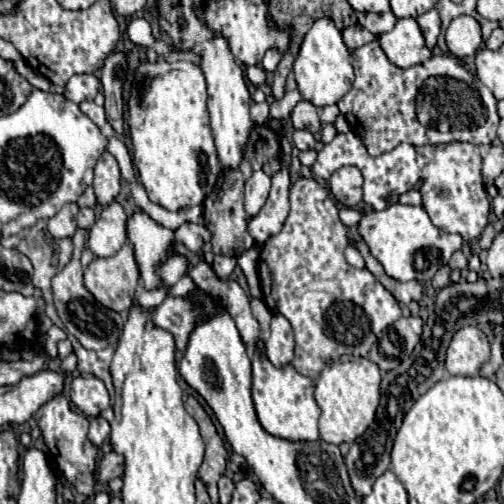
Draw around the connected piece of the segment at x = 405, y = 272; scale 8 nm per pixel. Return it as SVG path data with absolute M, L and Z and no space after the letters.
M399 202L391 204L387 210L371 210L365 214L359 222L359 234L367 242L373 258L377 258L385 272L399 282L431 280L437 270L449 262L451 254L463 248L463 236L433 226L423 206L403 206Z

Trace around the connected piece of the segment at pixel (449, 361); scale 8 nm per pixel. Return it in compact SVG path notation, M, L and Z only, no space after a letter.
M463 326L451 338L451 344L449 344L447 356L445 356L445 368L451 376L475 376L479 372L481 364L489 360L489 354L491 354L491 350L489 350L487 336L477 326Z

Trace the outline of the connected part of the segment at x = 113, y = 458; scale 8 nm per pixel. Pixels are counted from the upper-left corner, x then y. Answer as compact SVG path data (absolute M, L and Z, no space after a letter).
M109 452L109 454L103 454L103 458L99 460L97 464L97 472L95 472L95 480L101 482L101 484L107 484L111 478L117 478L117 476L123 476L123 456L115 454L115 452Z

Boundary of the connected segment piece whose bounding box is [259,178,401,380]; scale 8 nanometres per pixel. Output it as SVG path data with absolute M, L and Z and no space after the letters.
M301 178L291 186L289 200L291 212L285 220L283 230L277 236L269 238L261 250L259 280L263 300L269 306L269 310L273 314L283 314L293 326L297 346L291 366L299 374L317 380L323 366L329 360L335 360L337 356L353 354L367 358L377 334L401 318L401 308L391 296L391 292L387 292L369 270L357 270L351 264L347 264L343 254L347 246L347 230L337 216L335 202L329 198L329 192L319 182L315 182L313 178Z

